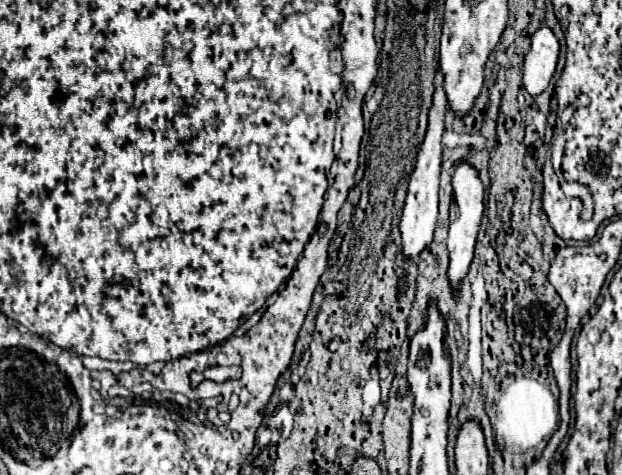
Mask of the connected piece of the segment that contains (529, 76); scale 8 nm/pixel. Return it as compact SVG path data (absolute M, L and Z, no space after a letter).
M539 27L531 37L531 49L523 63L523 85L535 97L541 95L555 73L559 59L559 39L549 27Z

